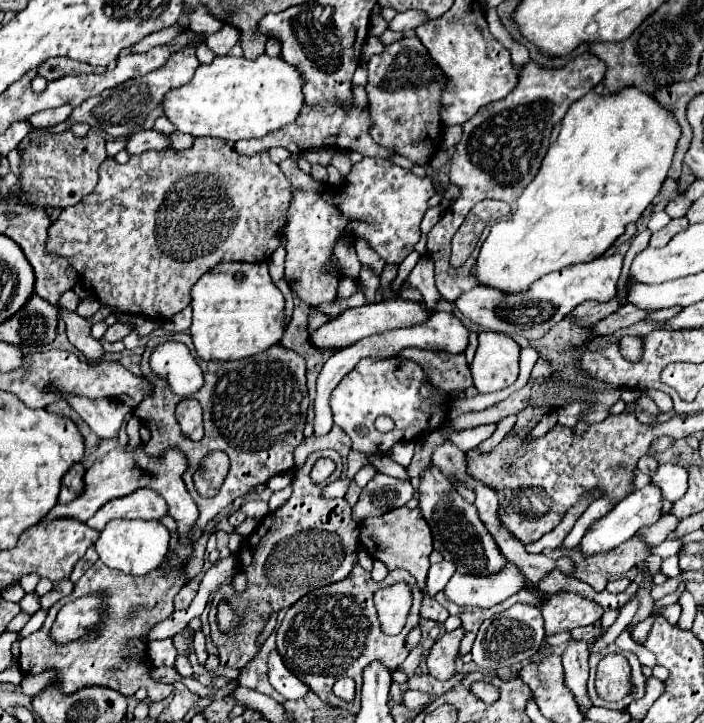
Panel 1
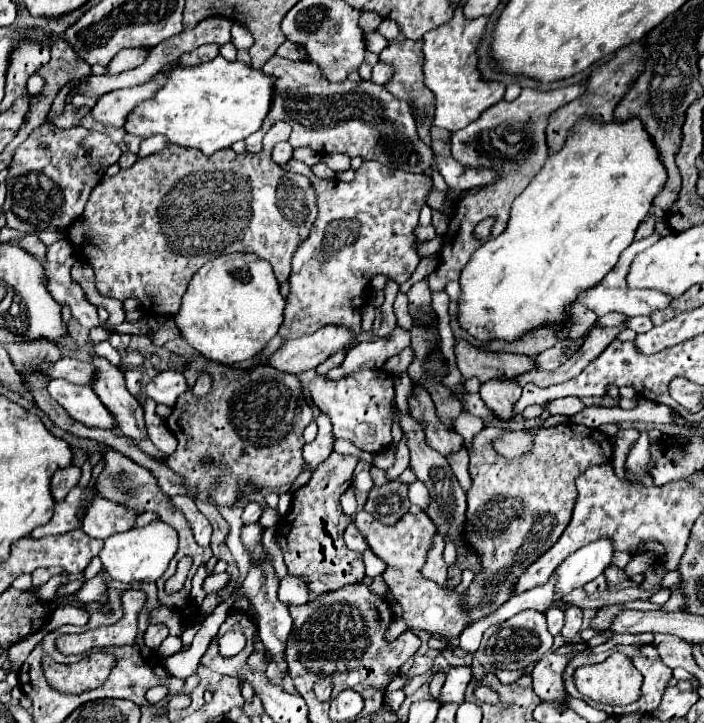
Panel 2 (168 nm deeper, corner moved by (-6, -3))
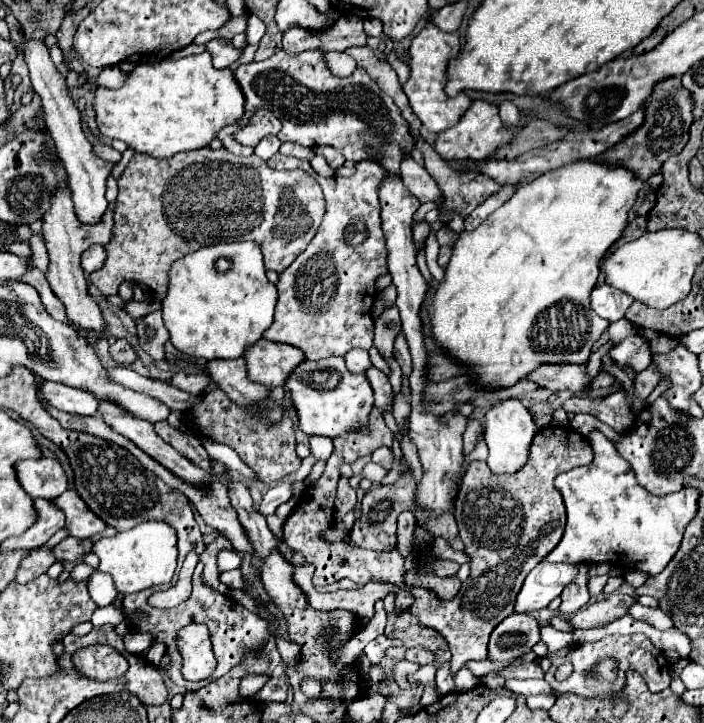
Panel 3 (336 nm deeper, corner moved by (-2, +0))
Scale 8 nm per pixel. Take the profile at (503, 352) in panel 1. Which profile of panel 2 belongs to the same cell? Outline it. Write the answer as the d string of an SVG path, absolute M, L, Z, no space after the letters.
M494 378L480 386L480 398L492 410L494 418L502 422L512 422L516 418L514 404L518 402L522 388L512 378Z

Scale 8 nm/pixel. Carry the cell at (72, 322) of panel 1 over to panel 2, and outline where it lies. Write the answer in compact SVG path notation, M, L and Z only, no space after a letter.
M94 356L92 360L98 368L98 380L92 384L94 392L102 400L102 404L114 414L114 426L120 428L120 432L134 440L148 438L142 406L138 400L128 392L124 384L124 374L108 364L104 358Z

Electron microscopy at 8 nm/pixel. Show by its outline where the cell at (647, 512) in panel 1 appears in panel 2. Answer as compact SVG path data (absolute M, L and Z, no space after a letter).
M596 540L570 554L554 572L554 600L600 576L610 566L612 554L614 548L610 540Z

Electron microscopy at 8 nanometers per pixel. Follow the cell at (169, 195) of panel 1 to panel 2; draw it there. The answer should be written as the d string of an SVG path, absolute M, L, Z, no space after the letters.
M274 122L272 128L266 132L266 136L263 139L264 150L260 154L236 154L232 152L230 148L224 148L224 150L218 150L214 152L212 156L204 156L202 152L198 150L186 150L186 148L178 148L178 146L166 146L162 148L160 152L156 154L150 154L142 160L138 160L132 168L126 168L126 170L120 170L116 176L108 178L104 176L102 182L98 182L98 186L94 188L94 192L90 194L88 198L88 204L86 204L86 210L82 214L82 218L68 230L70 234L70 242L76 250L76 254L86 260L92 270L94 270L94 282L96 282L96 290L102 294L102 296L108 296L108 298L116 298L116 300L126 300L126 298L138 298L146 310L146 314L150 316L176 316L178 308L180 308L180 302L182 302L182 294L186 292L188 288L188 282L190 282L190 274L194 274L200 266L204 266L206 262L222 256L222 254L232 254L232 252L252 252L264 260L268 260L274 268L274 274L278 278L278 282L284 282L288 280L290 276L290 268L292 268L292 256L294 256L294 250L310 236L310 230L312 230L312 224L314 224L314 206L316 206L316 200L314 200L314 186L312 182L306 178L306 176L300 176L300 174L292 174L292 172L286 172L282 170L278 164L272 162L270 158L270 148L276 144L276 142L287 141L290 136L290 126L286 122Z

